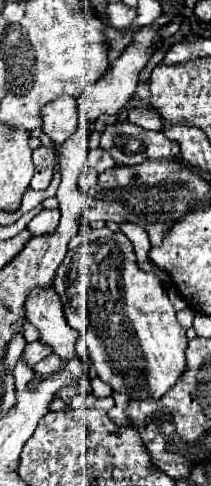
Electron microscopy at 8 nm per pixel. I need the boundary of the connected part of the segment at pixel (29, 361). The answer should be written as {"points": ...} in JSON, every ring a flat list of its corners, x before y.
{"points":[[34,341,34,343,26,343,26,347,24,347,24,353,22,353,22,359,26,361,26,365,34,365,34,363,38,363,38,361,42,361,46,355,50,355,52,353,52,349,50,347,46,347,46,345,42,345,42,343,38,343,38,341]]}

